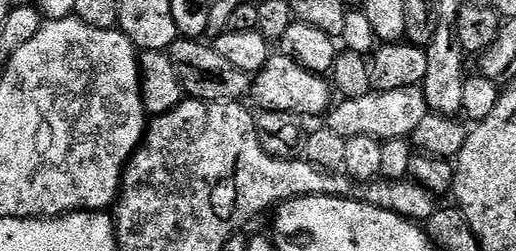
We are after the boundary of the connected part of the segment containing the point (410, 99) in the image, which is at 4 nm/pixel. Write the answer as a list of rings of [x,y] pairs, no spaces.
[[[421,87],[398,88],[394,92],[377,90],[337,101],[326,115],[326,126],[343,138],[370,136],[379,138],[381,142],[389,142],[395,138],[411,139],[414,128],[418,128],[419,122],[429,113]]]

